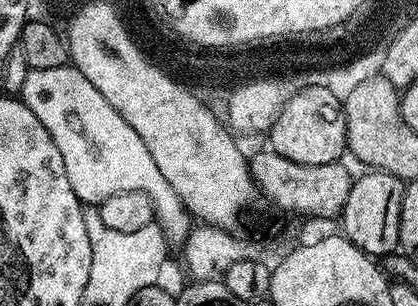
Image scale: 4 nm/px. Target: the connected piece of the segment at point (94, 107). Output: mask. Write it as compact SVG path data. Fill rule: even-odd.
M72 63L55 66L51 70L30 68L21 87L19 99L25 103L27 110L31 110L31 114L35 114L35 118L39 118L39 122L43 122L55 146L59 146L63 170L67 170L71 190L75 190L82 205L100 206L104 200L111 198L111 194L119 194L123 190L143 190L143 194L147 194L153 200L155 220L163 227L166 239L174 245L184 245L191 231L191 217L185 209L184 202L179 198L179 194L175 194L175 190L171 190L167 178L159 174L159 166L155 166L151 150L143 146L143 138L139 138L139 134L135 134L135 130L127 126L127 122L117 113L115 106L111 106L111 102L107 102L107 98L103 98L103 94L99 94L99 90L95 90L95 86L87 82L87 78L83 78L79 69L74 68Z

